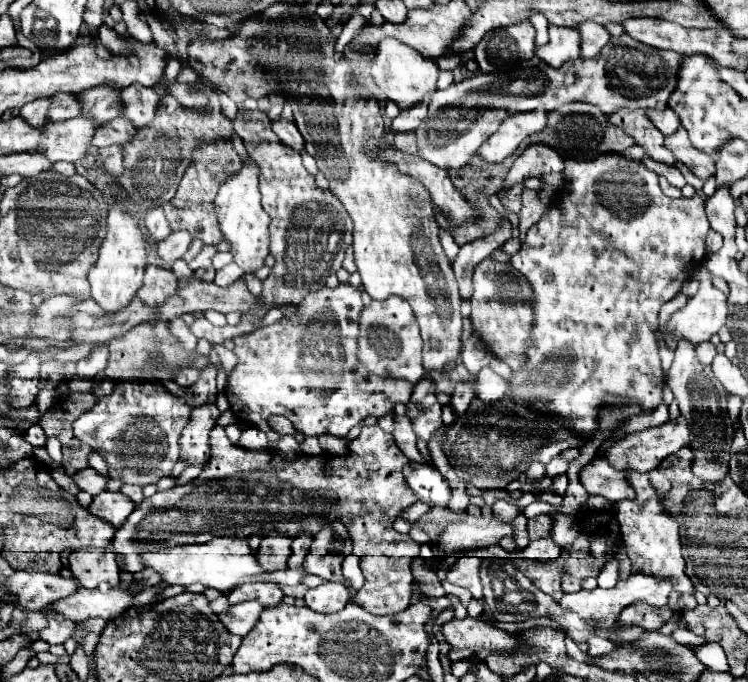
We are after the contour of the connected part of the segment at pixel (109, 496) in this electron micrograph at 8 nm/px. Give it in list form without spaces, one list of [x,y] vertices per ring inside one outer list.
[[[109,491],[93,497],[93,503],[89,505],[91,515],[107,521],[115,529],[119,529],[125,523],[125,519],[133,509],[135,505],[123,493],[109,493]]]

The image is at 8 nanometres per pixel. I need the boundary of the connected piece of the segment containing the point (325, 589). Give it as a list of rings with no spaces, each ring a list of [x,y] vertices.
[[[325,581],[319,587],[309,589],[303,599],[305,599],[305,605],[317,613],[335,613],[349,603],[351,593],[345,583]]]

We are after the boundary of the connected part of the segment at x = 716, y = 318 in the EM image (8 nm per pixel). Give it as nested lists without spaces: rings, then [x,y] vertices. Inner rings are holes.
[[[701,267],[697,273],[695,273],[695,279],[699,281],[699,291],[695,297],[691,297],[687,301],[687,305],[683,309],[679,309],[677,313],[671,315],[671,319],[665,323],[665,333],[671,337],[675,337],[677,341],[681,339],[687,339],[689,343],[697,345],[697,343],[703,343],[703,341],[709,341],[727,321],[727,297],[713,287],[711,283],[711,273]]]

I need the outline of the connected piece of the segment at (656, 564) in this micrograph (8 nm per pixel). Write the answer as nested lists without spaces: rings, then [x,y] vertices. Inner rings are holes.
[[[629,473],[629,481],[633,489],[637,489],[635,499],[625,499],[615,503],[615,513],[621,525],[621,537],[625,543],[625,553],[631,559],[631,573],[645,573],[657,579],[669,579],[673,583],[675,593],[693,593],[693,583],[685,575],[685,559],[681,555],[679,527],[675,517],[667,515],[661,509],[659,493],[651,487],[649,477],[641,473]]]

